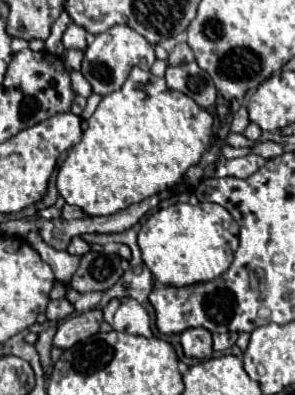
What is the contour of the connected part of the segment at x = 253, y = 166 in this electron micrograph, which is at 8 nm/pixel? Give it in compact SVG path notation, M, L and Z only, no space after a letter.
M250 153L250 155L246 155L246 157L226 161L224 165L226 165L226 169L228 169L228 175L238 177L238 179L246 179L246 177L250 177L252 173L256 173L264 163L266 163L264 157Z

